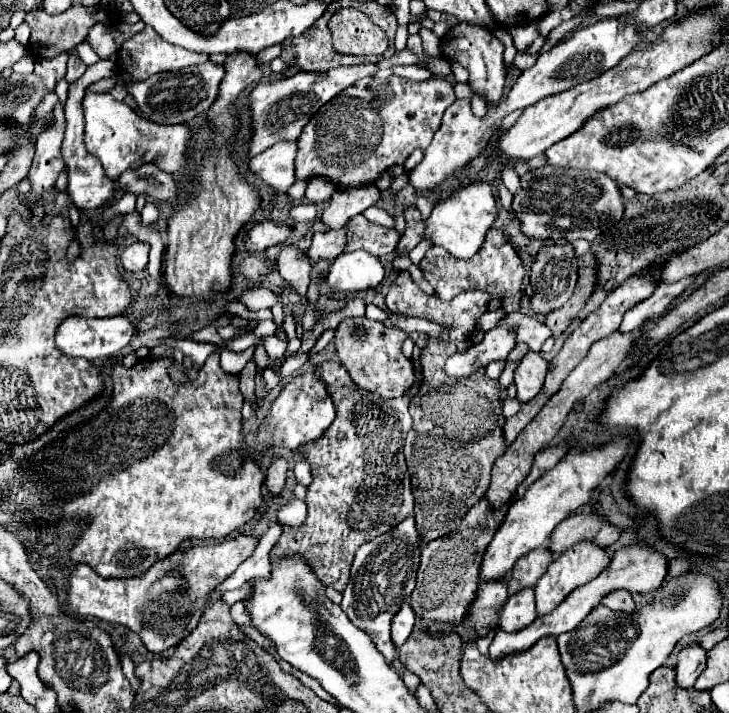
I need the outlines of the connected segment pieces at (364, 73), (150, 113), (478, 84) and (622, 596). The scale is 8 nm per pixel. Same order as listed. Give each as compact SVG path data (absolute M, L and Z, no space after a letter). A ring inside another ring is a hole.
M361 63L361 65L331 69L331 71L325 71L325 73L299 71L293 77L281 79L277 83L257 83L257 87L247 97L249 99L247 109L251 113L251 131L253 131L247 155L253 157L255 153L265 151L279 141L297 141L299 135L301 135L301 129L307 125L311 115L315 115L319 111L321 105L331 101L345 87L353 85L357 79L369 77L375 71L377 71L375 65Z
M203 63L199 67L187 67L187 69L179 69L179 71L165 71L165 73L151 75L149 79L133 85L129 89L129 93L135 97L145 119L159 123L159 125L187 123L195 115L207 111L213 105L213 101L219 93L219 83L221 83L223 75L225 75L223 65Z
M471 23L453 25L447 31L447 35L441 39L443 57L447 61L455 61L467 69L467 73L469 73L467 85L471 87L473 95L483 95L487 105L497 105L503 95L503 87L505 87L505 79L507 79L507 71L505 71L505 63L503 63L503 49L505 49L503 43L495 35L491 35L487 29L475 27Z
M613 591L611 595L603 597L601 605L609 607L611 611L623 611L623 613L637 611L637 607L635 607L635 603L633 603L633 599L631 599L631 595L627 591Z

